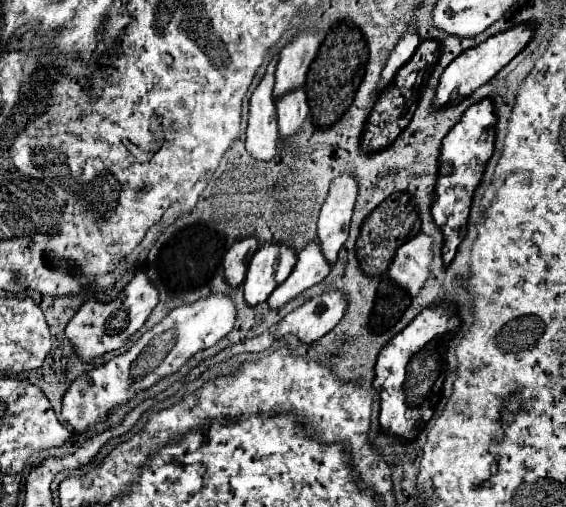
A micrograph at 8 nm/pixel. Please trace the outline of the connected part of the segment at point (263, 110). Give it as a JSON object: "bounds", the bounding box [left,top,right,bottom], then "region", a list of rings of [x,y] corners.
{"bounds":[247,57,277,161],"region":[[[277,57],[269,63],[265,77],[253,91],[249,101],[247,123],[247,151],[253,159],[271,161],[277,155],[277,111],[273,101],[273,73]]]}

